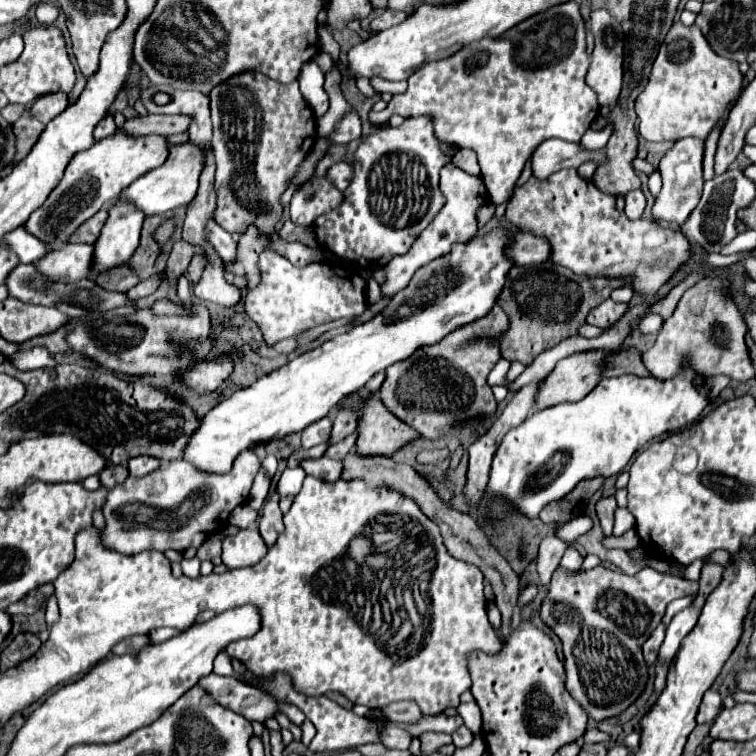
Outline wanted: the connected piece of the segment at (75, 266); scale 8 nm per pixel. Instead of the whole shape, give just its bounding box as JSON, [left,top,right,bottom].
[33,244,93,282]

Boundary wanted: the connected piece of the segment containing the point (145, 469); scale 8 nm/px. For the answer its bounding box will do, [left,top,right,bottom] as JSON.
[127,456,161,476]

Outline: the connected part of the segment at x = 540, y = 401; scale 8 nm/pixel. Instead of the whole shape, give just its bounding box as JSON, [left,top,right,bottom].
[535,350,607,410]

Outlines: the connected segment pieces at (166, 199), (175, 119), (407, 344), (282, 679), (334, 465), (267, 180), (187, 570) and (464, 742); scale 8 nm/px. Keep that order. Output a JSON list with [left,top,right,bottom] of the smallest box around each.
[[119,142,203,216],[123,114,191,136],[183,230,513,474],[253,676,387,753],[301,456,343,482],[209,72,325,264],[181,557,200,578],[453,726,473,748]]

